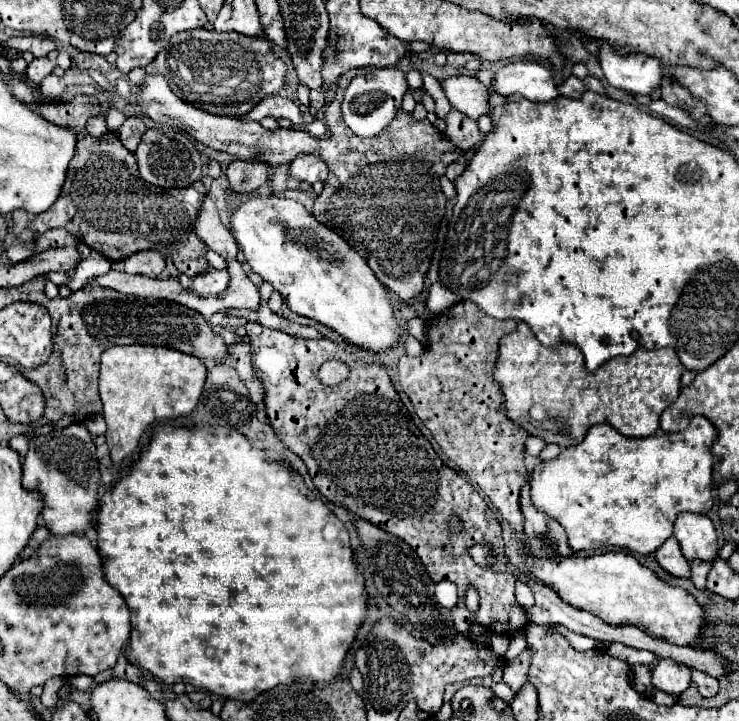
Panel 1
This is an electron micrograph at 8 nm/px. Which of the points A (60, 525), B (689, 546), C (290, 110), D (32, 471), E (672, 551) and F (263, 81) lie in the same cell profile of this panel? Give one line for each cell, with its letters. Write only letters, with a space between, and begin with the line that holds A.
A D
B
C
E
F

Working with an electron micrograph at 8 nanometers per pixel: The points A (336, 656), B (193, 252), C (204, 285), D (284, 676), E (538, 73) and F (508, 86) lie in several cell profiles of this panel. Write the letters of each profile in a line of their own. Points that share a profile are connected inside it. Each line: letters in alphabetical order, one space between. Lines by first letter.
A D
B
C
E F

